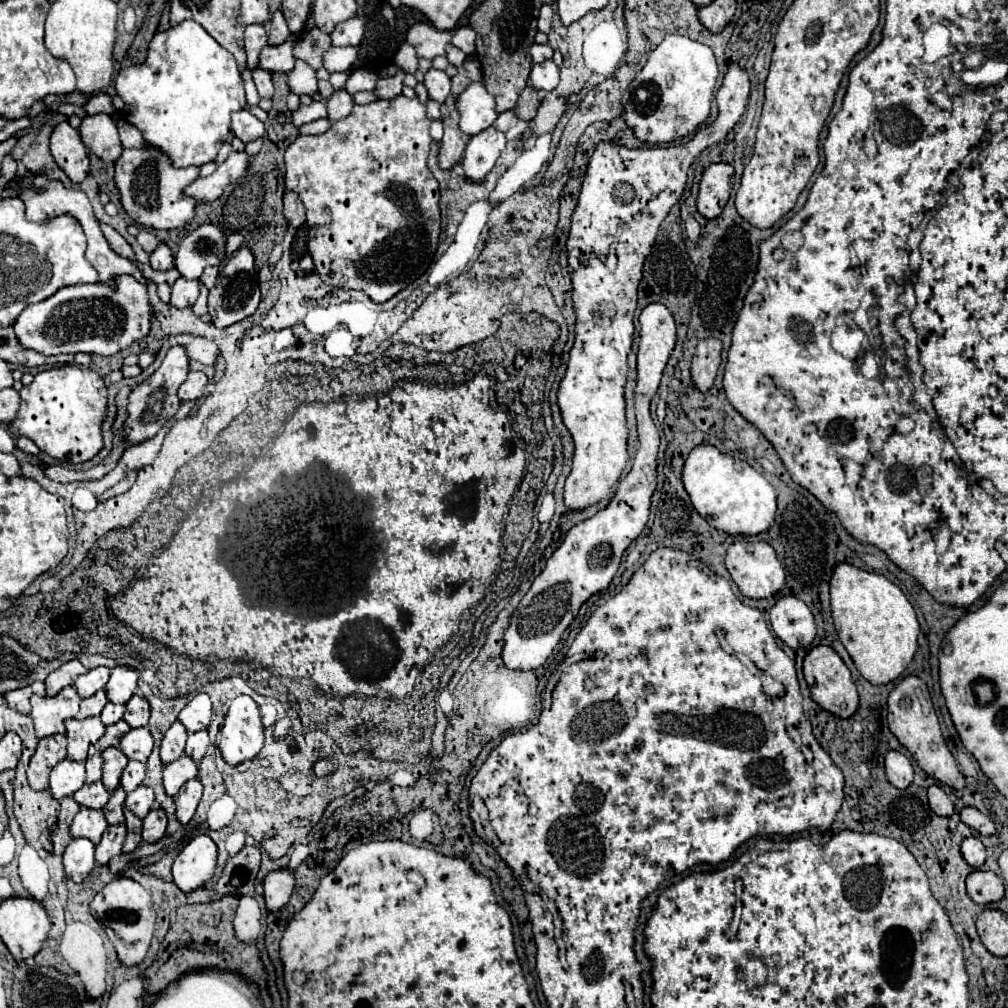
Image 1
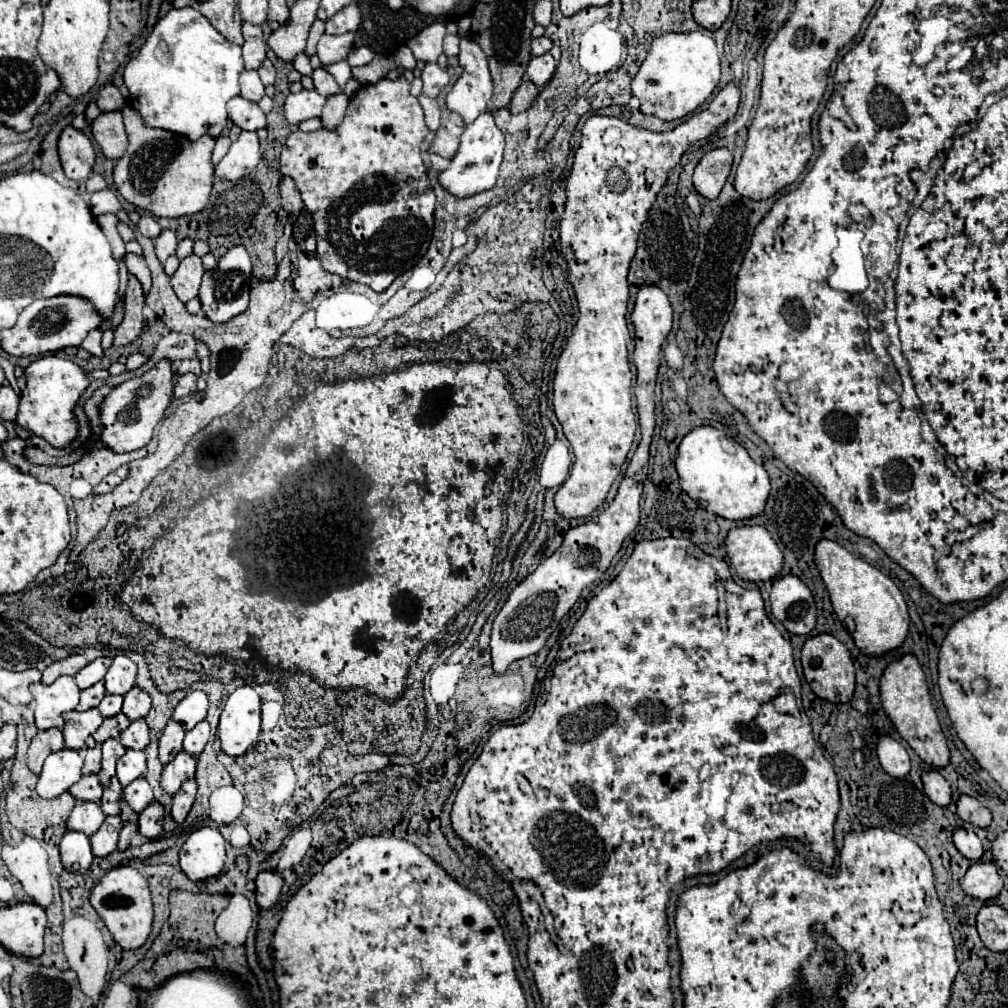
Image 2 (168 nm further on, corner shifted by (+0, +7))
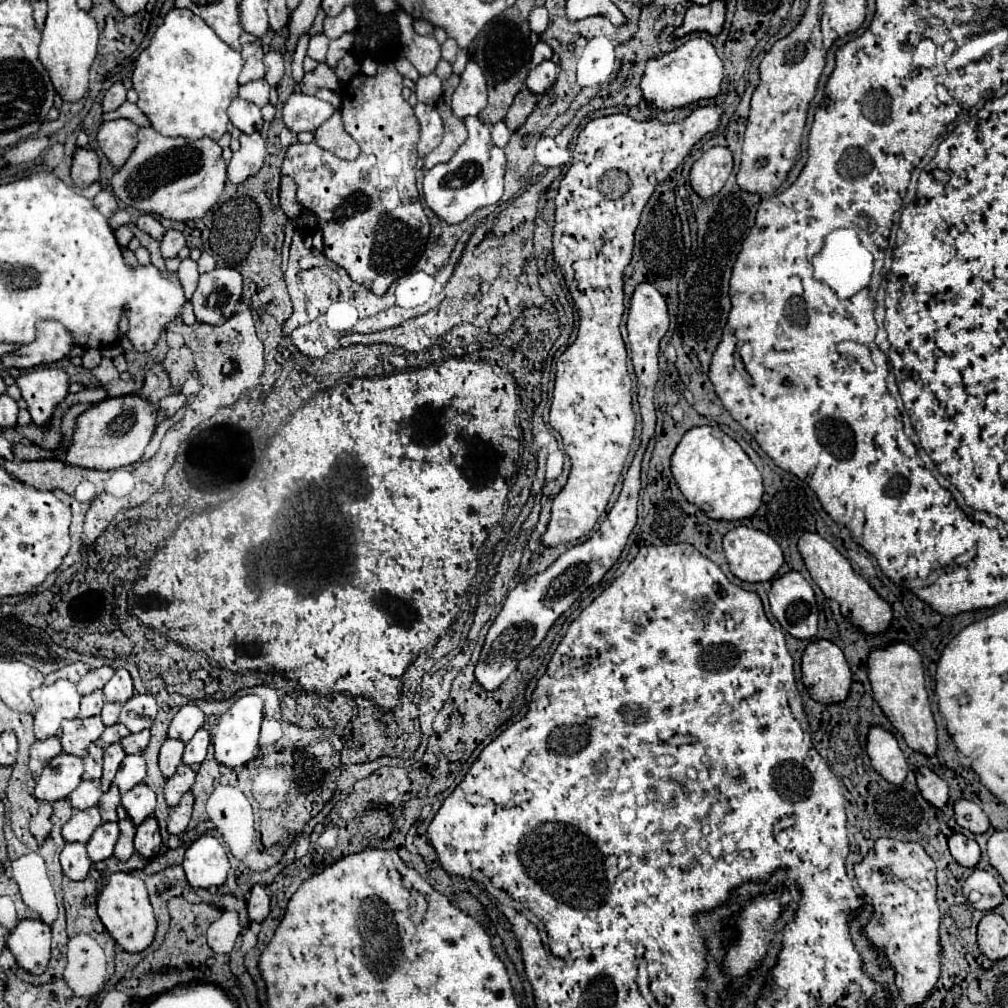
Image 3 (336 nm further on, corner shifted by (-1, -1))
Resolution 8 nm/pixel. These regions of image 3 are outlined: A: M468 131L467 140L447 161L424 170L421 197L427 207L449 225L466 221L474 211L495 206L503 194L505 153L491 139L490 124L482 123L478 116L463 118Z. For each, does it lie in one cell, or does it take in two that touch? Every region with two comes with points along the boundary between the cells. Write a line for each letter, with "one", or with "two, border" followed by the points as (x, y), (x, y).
A: one

